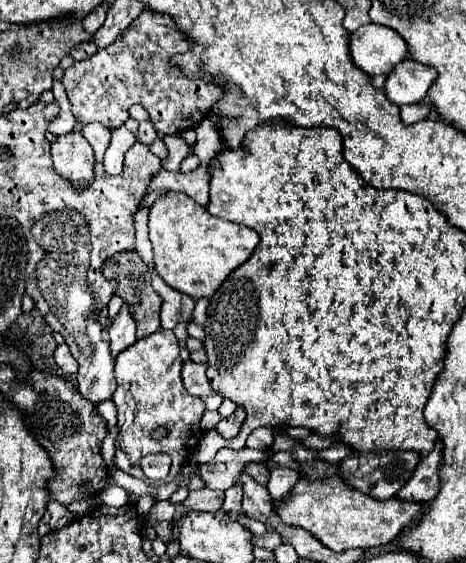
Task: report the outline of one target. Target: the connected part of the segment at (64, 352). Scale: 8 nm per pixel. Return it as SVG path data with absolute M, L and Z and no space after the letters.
M59 345L57 349L55 349L55 361L57 361L57 365L65 371L65 373L77 373L77 363L75 363L75 359L73 359L73 355L69 353L69 347L67 345Z

